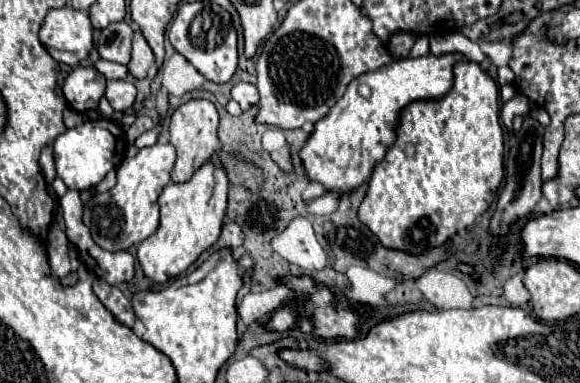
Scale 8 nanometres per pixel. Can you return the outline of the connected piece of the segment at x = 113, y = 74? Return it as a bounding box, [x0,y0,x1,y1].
[95,60,129,80]

